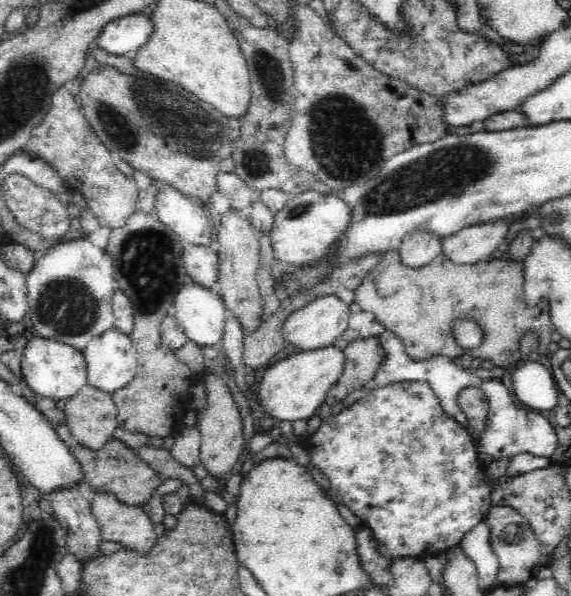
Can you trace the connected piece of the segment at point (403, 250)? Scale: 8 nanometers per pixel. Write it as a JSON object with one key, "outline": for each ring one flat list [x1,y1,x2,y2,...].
{"outline":[[413,231,402,239,399,247,402,264,421,268,442,252,442,238,430,231]]}

